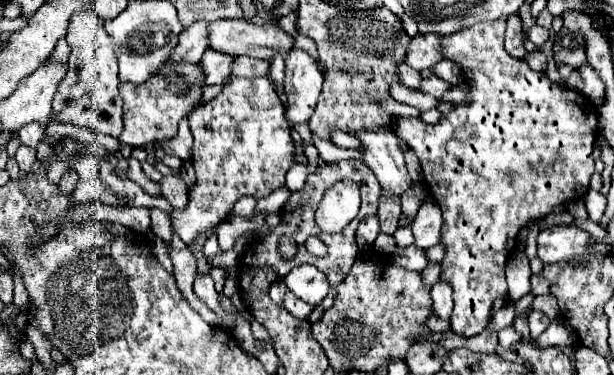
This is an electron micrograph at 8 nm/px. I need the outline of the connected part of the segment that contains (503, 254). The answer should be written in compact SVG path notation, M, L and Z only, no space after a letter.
M498 18L498 22L480 22L476 26L470 26L466 30L458 30L450 36L446 36L442 40L442 56L444 60L450 60L454 64L460 66L464 78L466 78L466 86L468 86L468 98L464 104L460 106L454 106L448 114L442 114L440 120L432 126L432 124L424 124L422 120L414 120L414 118L394 118L392 122L392 130L394 134L406 142L418 156L420 160L420 166L422 166L422 176L424 176L424 184L430 188L430 194L432 198L438 202L440 210L442 210L442 218L444 218L444 224L442 224L442 238L440 238L440 244L444 246L446 254L444 254L444 260L440 262L442 266L442 274L440 274L440 280L450 284L452 288L452 298L454 298L454 310L452 310L452 332L458 334L458 336L464 336L464 338L470 338L470 336L476 336L480 334L486 324L488 324L488 316L490 316L490 308L492 308L492 302L496 296L500 294L506 294L508 292L508 286L506 286L506 276L504 276L504 268L506 268L506 262L512 254L512 250L516 248L516 236L518 236L518 230L522 226L528 224L530 218L542 218L542 216L548 216L552 212L554 206L560 206L560 204L566 204L566 202L572 202L572 200L582 200L584 194L588 192L588 184L590 184L590 176L594 174L594 158L592 158L592 144L596 140L596 134L598 134L598 114L590 110L588 106L588 100L584 98L584 94L576 92L576 90L570 90L566 86L560 86L560 84L554 84L548 80L546 74L542 72L534 72L526 60L518 60L518 58L512 58L506 48L504 48L504 30L506 30L506 18Z

